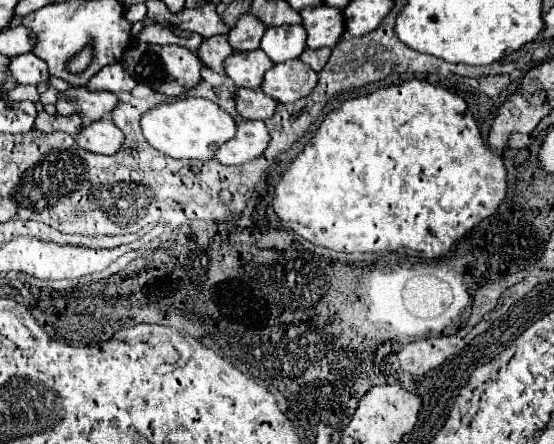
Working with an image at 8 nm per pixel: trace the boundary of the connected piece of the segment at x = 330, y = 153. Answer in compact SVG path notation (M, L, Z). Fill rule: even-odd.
M413 78L407 82L399 82L395 86L379 88L367 96L349 98L339 108L331 110L323 118L315 136L305 144L305 148L295 156L295 160L283 170L281 178L277 180L275 194L273 194L273 210L285 226L291 224L295 234L303 236L315 246L323 246L339 252L403 252L411 256L439 258L449 252L455 240L459 240L465 232L477 226L483 218L491 216L501 204L501 200L505 198L505 192L507 192L507 170L503 166L503 160L501 156L491 152L481 140L479 128L473 116L467 112L467 104L459 96L451 94L441 86L433 86L425 80Z

